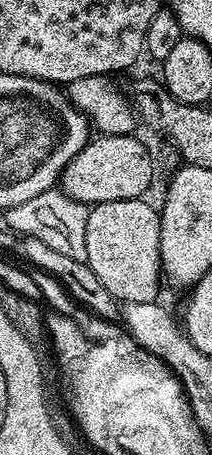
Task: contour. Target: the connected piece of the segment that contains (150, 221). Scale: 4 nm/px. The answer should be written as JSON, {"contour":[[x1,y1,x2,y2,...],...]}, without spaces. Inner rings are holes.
{"contour":[[145,198,104,201,90,207,88,217,88,257,86,264,100,277,104,289,119,304,153,303,159,298,158,286,164,283,160,257,160,225,157,206]]}

